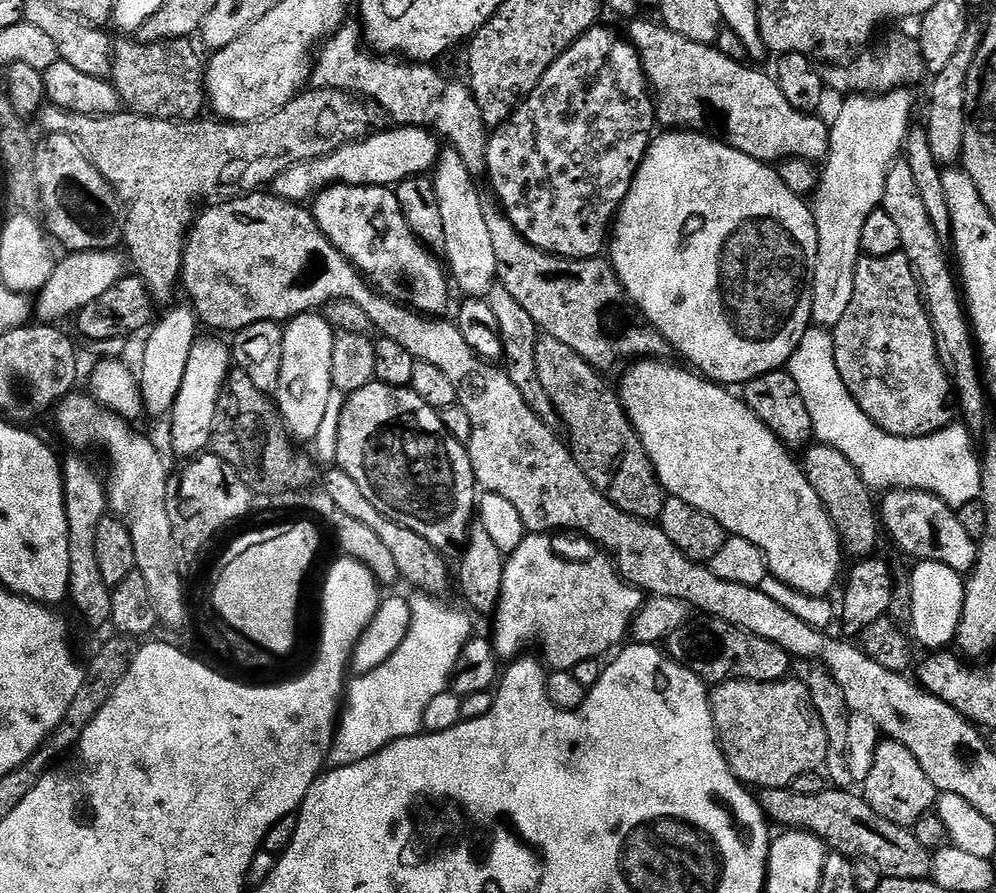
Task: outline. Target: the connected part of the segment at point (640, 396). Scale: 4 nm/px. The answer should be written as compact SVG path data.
M660 358L629 363L618 383L618 395L665 493L690 502L690 506L702 510L702 514L710 514L729 536L754 542L766 558L771 579L781 580L803 596L827 597L828 591L842 580L842 545L828 511L822 506L822 498L818 498L814 486L805 478L803 467L792 461L793 453L737 393L736 396L732 393L735 391L679 363L664 363L668 362Z

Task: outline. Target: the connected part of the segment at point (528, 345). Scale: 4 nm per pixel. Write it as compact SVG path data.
M493 286L486 299L498 321L498 334L502 338L502 350L504 351L502 367L507 372L510 382L514 382L518 394L522 394L522 398L526 398L526 406L530 406L530 410L534 410L534 414L538 414L538 418L542 418L542 422L555 425L558 420L556 411L545 388L542 387L542 381L538 378L538 366L534 366L534 346L538 335L534 318L530 318L530 314L526 314L526 310L521 304L510 295L510 290L506 290L502 286Z

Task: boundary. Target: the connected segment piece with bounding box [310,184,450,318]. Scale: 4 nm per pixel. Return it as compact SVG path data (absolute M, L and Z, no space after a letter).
M332 184L315 196L310 211L322 234L381 296L425 316L436 318L443 313L440 311L448 304L449 273L406 226L391 187Z

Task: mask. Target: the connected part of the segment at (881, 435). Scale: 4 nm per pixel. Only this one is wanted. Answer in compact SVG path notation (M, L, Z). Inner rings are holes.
M819 326L809 327L802 342L789 358L786 371L794 378L794 382L798 382L798 391L801 392L802 399L806 401L806 411L810 414L815 439L838 450L842 458L850 458L850 466L858 470L862 482L866 482L869 488L873 490L913 488L919 492L932 492L938 498L942 498L942 502L946 502L951 508L957 510L966 503L966 498L979 497L980 474L974 468L972 472L972 439L974 436L968 425L963 422L953 422L934 434L918 438L902 438L886 434L886 430L879 428L860 409L858 402L850 394L850 390L846 390L846 382L842 382L842 374L838 374L831 331Z

